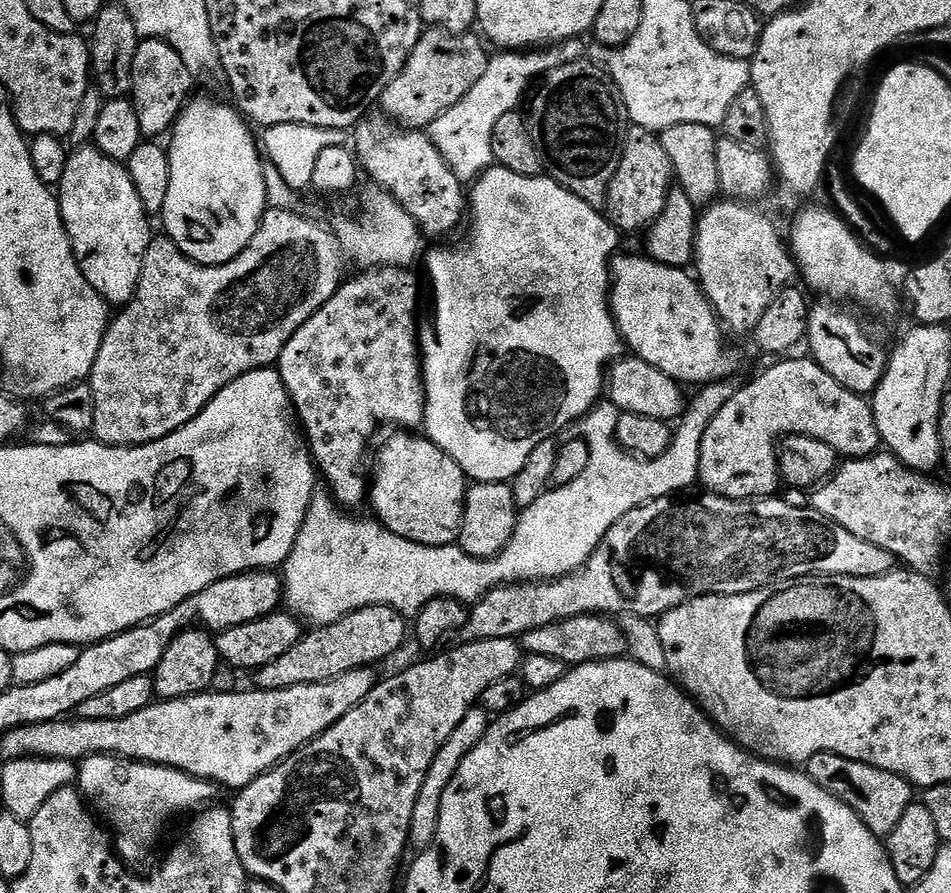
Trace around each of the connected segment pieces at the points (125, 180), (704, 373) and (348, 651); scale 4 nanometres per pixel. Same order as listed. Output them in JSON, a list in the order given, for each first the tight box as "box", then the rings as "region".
[{"box":[58,146,154,306],"region":[[[80,146],[69,155],[66,174],[58,186],[58,199],[66,234],[72,240],[72,249],[78,266],[110,306],[131,302],[142,278],[142,262],[154,231],[148,225],[150,214],[134,190],[127,167],[112,160],[95,146]]]},{"box":[610,255,736,386],"region":[[[617,255],[611,265],[612,283],[610,285],[610,307],[616,317],[623,343],[628,344],[640,359],[658,366],[662,374],[670,374],[681,385],[696,384],[703,386],[714,380],[727,380],[735,377],[736,352],[724,345],[726,332],[718,323],[716,311],[704,296],[699,283],[685,269],[671,268],[649,258],[647,255]]]},{"box":[254,604,410,690],"region":[[[371,604],[369,608],[359,608],[356,612],[351,612],[333,624],[321,624],[313,627],[298,642],[298,646],[290,646],[282,658],[274,658],[270,666],[262,666],[256,669],[254,679],[255,687],[260,690],[282,690],[290,686],[302,686],[303,684],[317,684],[323,680],[332,680],[336,676],[346,674],[350,670],[376,666],[379,660],[384,660],[387,656],[392,656],[404,644],[404,639],[409,639],[410,624],[406,621],[405,613],[394,610],[390,606],[381,604]]]}]

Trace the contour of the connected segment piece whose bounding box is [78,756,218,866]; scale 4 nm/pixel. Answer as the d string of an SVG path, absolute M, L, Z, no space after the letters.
M118 756L88 757L78 768L78 788L93 809L104 811L103 819L114 833L115 851L121 860L132 866L142 863L155 850L164 827L179 812L191 813L211 805L218 792L217 785L212 781L200 780L177 768L145 764L142 760L126 760Z

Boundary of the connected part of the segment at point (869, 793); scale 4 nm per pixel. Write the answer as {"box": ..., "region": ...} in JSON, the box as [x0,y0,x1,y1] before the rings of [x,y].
{"box":[806,752,914,838],"region":[[[836,752],[814,754],[806,765],[809,778],[818,782],[822,790],[834,794],[846,806],[850,806],[866,822],[866,826],[875,836],[886,838],[898,826],[902,814],[913,804],[914,785],[898,774],[890,774],[890,770],[878,770],[874,766],[866,766],[866,762],[854,762],[850,758],[842,758]]]}

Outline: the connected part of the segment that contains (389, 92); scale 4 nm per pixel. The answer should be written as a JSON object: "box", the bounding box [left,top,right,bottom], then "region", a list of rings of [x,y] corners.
{"box":[378,27,490,130],"region":[[[434,27],[420,35],[418,46],[410,54],[406,66],[378,101],[379,107],[384,107],[383,115],[393,125],[404,130],[431,129],[432,123],[446,114],[450,106],[462,102],[462,98],[474,90],[474,82],[486,74],[490,52],[484,49],[485,41],[479,35],[472,35]]]}

